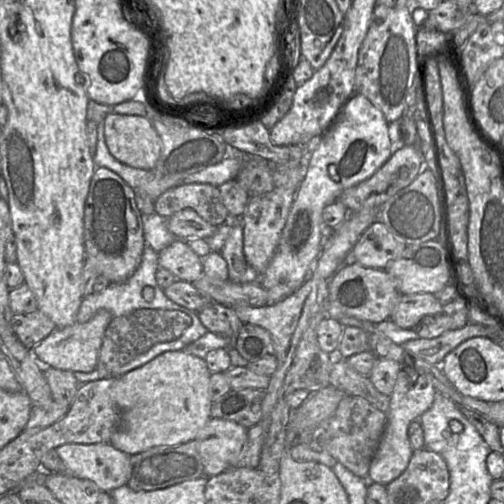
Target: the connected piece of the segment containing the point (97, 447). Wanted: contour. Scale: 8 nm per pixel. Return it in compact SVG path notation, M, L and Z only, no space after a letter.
M110 443L64 444L57 447L56 452L63 461L69 475L92 481L100 490L111 492L127 485L129 461L132 455L117 450Z

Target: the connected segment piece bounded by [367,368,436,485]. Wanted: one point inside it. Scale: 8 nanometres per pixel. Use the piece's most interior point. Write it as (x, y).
(413, 394)

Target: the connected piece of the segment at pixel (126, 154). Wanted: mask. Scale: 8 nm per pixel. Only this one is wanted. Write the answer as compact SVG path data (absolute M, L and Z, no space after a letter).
M110 111L103 120L109 152L123 164L152 170L162 150L161 138L145 116Z

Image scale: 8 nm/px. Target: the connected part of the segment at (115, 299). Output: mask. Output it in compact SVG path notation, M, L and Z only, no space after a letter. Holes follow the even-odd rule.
M150 246L145 247L141 263L136 269L134 274L123 283L111 283L107 288L94 292L88 296L83 297L82 303L79 307L78 314L76 317L77 323L85 323L89 321L99 310L108 310L113 318L128 314L134 310L148 308L148 309L158 309L158 310L185 310L187 312L193 313L198 317L198 312L184 308L172 300L170 300L164 293L164 290L157 284L156 272L159 269L158 265L158 254ZM145 287L152 287L154 289L154 297L152 300L147 301L142 295L142 291Z

